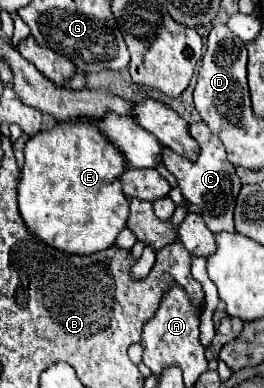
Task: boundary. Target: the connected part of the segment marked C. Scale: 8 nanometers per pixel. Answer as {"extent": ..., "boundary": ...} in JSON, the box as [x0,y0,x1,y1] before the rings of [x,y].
{"extent":[163,122,241,234],"boundary":[[[195,122],[189,124],[189,134],[197,140],[199,144],[199,160],[187,160],[183,156],[179,156],[177,152],[173,152],[171,148],[163,148],[163,164],[167,166],[167,170],[177,178],[177,184],[185,196],[187,202],[195,204],[201,208],[201,216],[205,220],[205,224],[217,234],[217,232],[233,232],[233,208],[235,208],[235,198],[241,190],[241,180],[235,174],[233,164],[227,160],[225,154],[225,146],[221,144],[221,140],[209,132],[209,126],[205,126],[203,122]]]}

